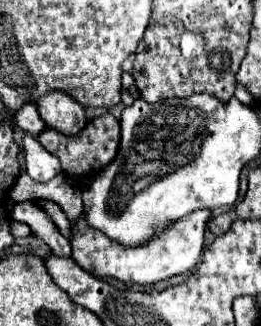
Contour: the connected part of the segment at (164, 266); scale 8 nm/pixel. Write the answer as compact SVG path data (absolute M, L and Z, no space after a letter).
M199 209L199 213L191 213L191 217L183 217L183 221L175 225L175 229L167 229L163 237L155 237L151 245L139 245L139 249L123 249L115 245L115 241L107 241L103 233L95 233L95 229L87 229L87 225L83 225L83 219L79 219L79 223L73 225L73 241L71 241L73 259L85 271L93 271L93 275L97 277L115 277L123 283L151 285L195 267L203 251L203 233L209 217L211 211Z

